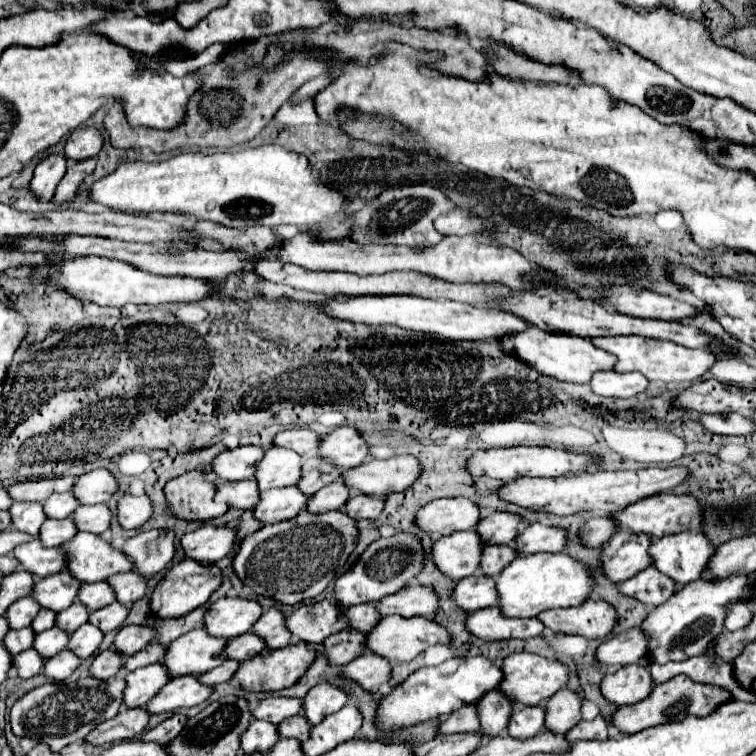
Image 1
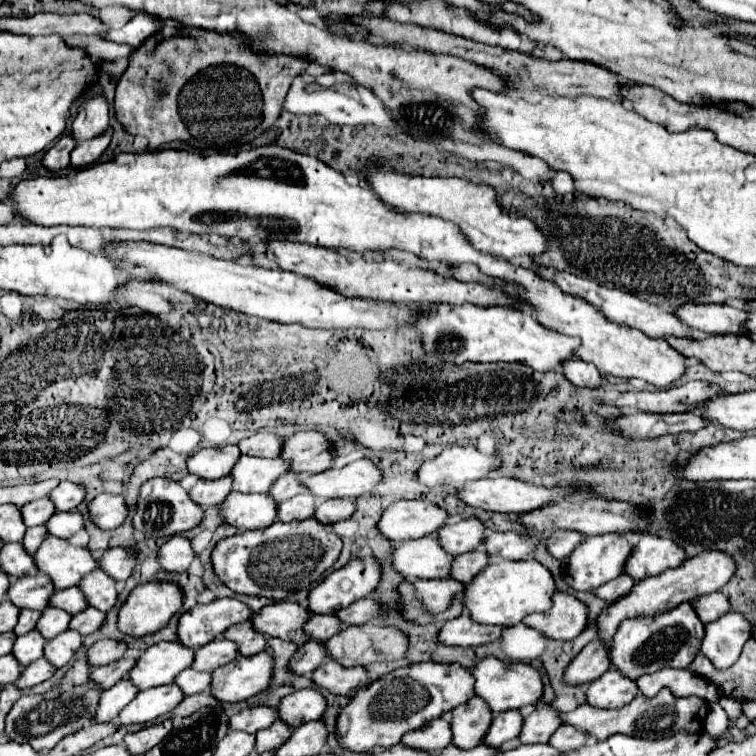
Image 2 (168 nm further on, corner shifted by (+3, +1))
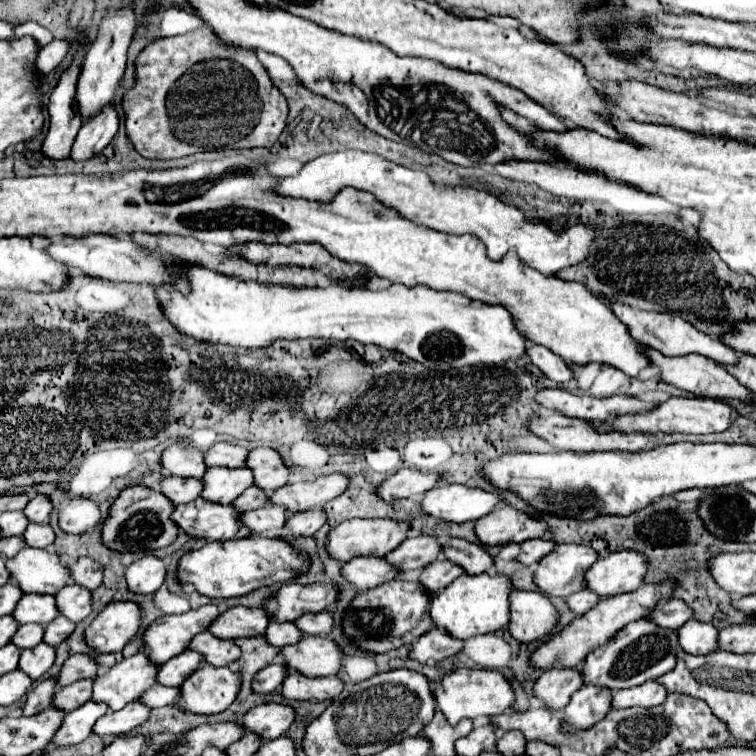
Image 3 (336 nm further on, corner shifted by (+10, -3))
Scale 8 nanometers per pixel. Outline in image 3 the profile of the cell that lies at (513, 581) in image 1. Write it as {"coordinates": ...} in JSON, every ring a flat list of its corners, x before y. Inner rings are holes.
{"coordinates":[[460,575,450,587,438,591,430,605,430,615,434,625,444,627,456,639,468,639,474,635,494,633,506,629,510,623,510,593,514,591,512,579,508,575]]}

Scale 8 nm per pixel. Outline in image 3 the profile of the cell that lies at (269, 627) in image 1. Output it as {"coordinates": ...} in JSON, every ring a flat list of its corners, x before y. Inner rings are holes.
{"coordinates":[[204,631,204,633,198,633,192,641,190,641,190,647,188,649,194,649,194,651,200,651,206,661,214,667,220,667,220,665,232,665,234,661,240,659,242,651,240,647,230,641,230,639,218,639,216,635,212,635,210,631]]}

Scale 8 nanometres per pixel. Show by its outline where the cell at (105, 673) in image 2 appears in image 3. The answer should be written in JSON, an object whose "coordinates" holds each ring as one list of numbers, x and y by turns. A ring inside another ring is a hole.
{"coordinates":[[80,679,72,685,66,685,60,691,56,691,52,705,62,707,64,711,74,711,92,697,92,685,94,679]]}

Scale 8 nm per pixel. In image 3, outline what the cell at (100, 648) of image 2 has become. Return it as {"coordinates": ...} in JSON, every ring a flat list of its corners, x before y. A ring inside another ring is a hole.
{"coordinates":[[74,653,64,661,60,675,58,675,58,683,60,687,64,687,78,679,96,677,96,671,98,671,98,663,88,653]]}

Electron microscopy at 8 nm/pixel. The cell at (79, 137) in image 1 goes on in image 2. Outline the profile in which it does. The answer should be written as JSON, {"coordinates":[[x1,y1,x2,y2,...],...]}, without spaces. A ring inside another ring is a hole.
{"coordinates":[[103,93,87,99,79,105,77,117,73,119,73,139,85,141,95,135,101,135,109,125,109,103]]}

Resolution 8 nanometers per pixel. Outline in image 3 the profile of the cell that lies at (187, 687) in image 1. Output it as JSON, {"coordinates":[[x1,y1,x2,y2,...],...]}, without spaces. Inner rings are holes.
{"coordinates":[[140,699,128,703,124,709,120,711,108,711,102,719,98,719,98,723,94,725,94,733,98,733,100,737,118,737,118,735,126,735,132,729,136,729,138,725,142,725,144,721,148,721,150,717,150,707,144,705]]}

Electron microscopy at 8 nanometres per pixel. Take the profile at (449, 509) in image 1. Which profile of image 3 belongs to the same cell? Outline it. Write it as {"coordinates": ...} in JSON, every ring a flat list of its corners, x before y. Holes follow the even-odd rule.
{"coordinates":[[352,519,346,523,340,523,334,527,328,535,328,553,338,559,340,563,346,563,354,557,382,557,394,551,410,533,408,521,396,521,396,519]]}

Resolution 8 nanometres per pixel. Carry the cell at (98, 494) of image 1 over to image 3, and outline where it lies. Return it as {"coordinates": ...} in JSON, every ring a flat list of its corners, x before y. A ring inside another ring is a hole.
{"coordinates":[[36,495,34,499,30,499,30,503,26,505,26,515,28,519,36,521,36,523,48,523,50,513,52,513,52,499,48,495]]}

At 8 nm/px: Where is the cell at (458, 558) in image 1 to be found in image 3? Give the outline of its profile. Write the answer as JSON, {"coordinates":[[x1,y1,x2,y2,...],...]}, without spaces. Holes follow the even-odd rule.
{"coordinates":[[354,557,342,567,342,575,358,589,372,589,398,579,400,571,386,563,386,557]]}

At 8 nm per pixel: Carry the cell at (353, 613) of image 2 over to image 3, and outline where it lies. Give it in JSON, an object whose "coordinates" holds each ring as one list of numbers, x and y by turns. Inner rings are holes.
{"coordinates":[[320,611,320,613,302,615,302,619,298,619,296,623,308,635,330,635,334,627,334,617,330,611]]}

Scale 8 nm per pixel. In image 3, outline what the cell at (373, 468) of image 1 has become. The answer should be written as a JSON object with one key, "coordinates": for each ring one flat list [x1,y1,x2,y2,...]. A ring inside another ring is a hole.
{"coordinates":[[344,473,322,475,306,483,292,483,292,485,280,487,270,495,270,499,272,503,288,507,290,511,306,511,336,499,348,489,348,483,350,483,350,477]]}

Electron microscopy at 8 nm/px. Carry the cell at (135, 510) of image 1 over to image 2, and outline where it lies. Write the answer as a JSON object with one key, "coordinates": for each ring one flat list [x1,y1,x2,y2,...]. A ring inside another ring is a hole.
{"coordinates":[[103,493,89,503,89,515,97,527,115,529,125,521,125,517,129,515,129,509,121,495]]}

